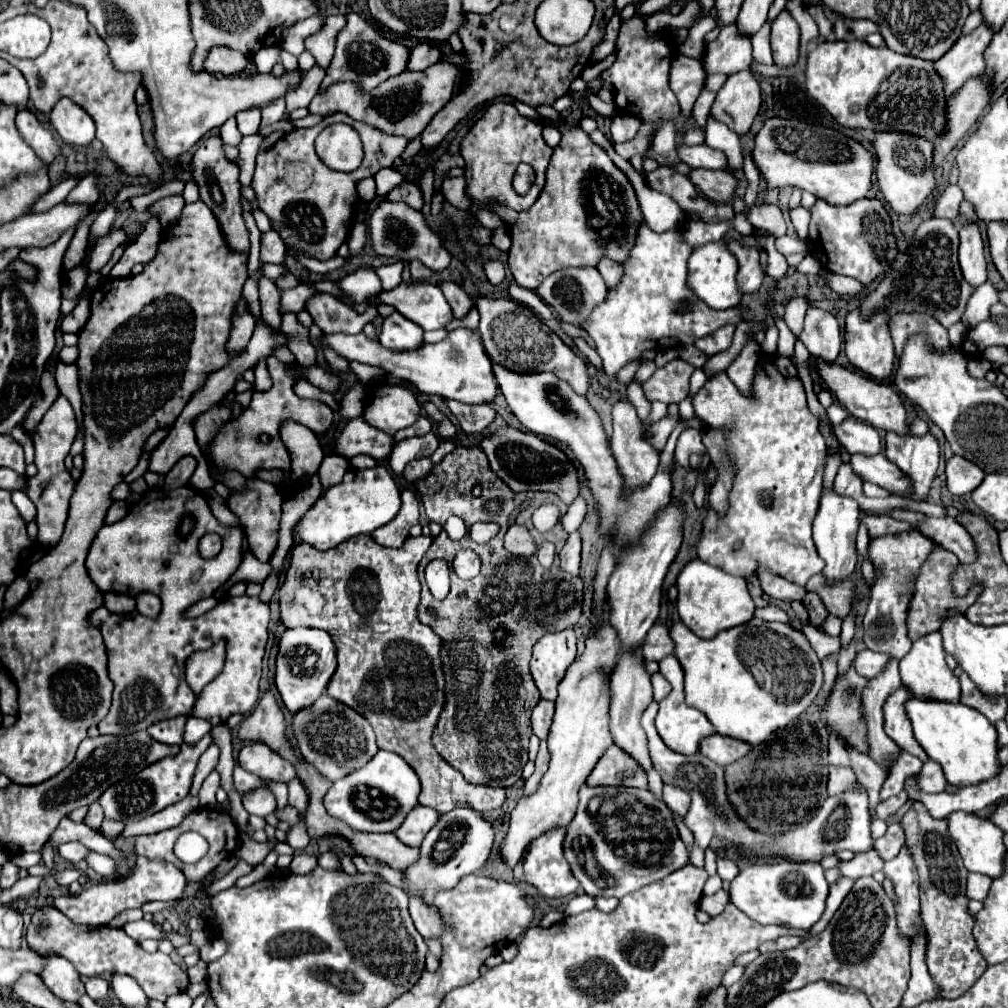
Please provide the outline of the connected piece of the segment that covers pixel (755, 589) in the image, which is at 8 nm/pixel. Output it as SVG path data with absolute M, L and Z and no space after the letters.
M751 576L746 578L749 592L756 604L757 607L767 607L769 606L769 602L762 598L763 592L761 589L760 581L757 576Z

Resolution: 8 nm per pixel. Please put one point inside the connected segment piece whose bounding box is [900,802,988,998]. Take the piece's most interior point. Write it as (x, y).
(955, 963)

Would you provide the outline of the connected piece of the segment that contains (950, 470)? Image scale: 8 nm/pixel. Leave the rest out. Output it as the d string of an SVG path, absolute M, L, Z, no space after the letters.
M952 456L946 464L946 486L956 496L972 494L974 486L980 486L984 476L986 474L976 464L962 456Z

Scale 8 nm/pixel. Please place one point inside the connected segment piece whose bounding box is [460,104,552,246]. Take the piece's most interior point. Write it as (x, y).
(502, 139)

